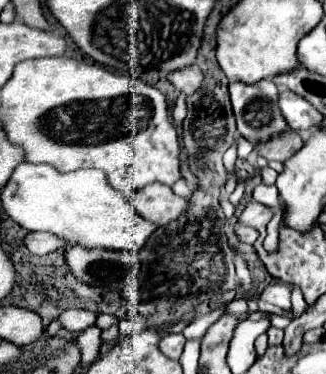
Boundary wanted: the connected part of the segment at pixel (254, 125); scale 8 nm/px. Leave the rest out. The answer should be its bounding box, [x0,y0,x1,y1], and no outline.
[229,80,289,146]

